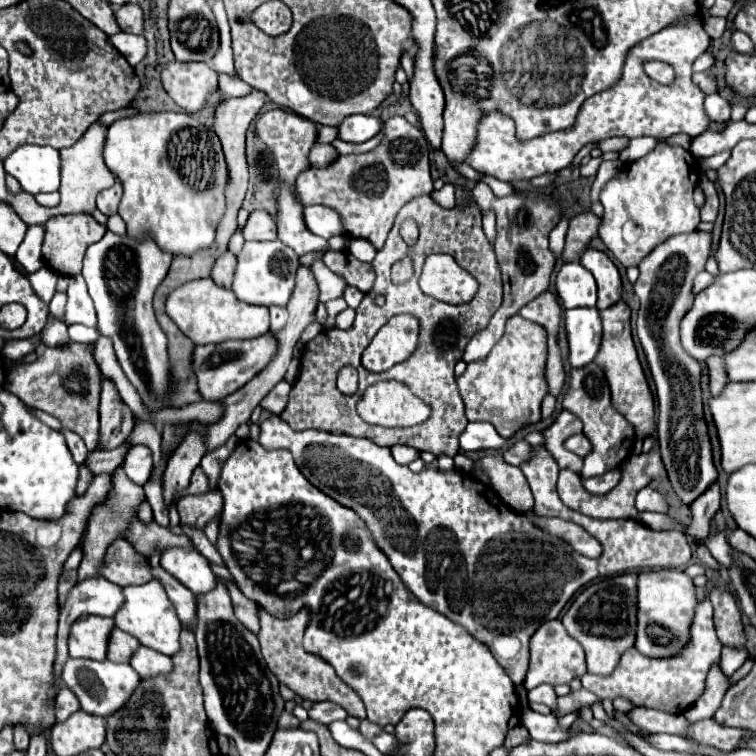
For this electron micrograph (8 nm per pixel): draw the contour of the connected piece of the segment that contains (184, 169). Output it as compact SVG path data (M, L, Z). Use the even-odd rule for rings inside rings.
M140 112L120 118L108 128L102 156L106 166L122 180L124 194L118 214L126 222L130 236L140 238L144 234L152 234L158 246L170 254L192 254L202 246L212 244L216 222L220 220L220 214L224 214L226 178L224 154L212 128L206 128L186 112Z

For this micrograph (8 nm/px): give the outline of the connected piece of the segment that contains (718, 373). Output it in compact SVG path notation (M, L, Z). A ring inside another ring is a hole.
M720 356L706 358L706 368L708 368L708 380L710 380L710 394L716 396L728 382L728 376L724 374L724 360Z

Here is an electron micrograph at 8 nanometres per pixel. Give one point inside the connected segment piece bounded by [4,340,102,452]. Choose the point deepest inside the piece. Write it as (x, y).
(64, 381)

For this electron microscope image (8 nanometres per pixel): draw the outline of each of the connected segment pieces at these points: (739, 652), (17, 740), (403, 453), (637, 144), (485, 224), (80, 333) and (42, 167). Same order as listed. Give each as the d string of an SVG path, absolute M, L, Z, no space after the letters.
M724 646L722 648L722 672L726 676L732 676L746 660L748 660L748 650L746 648L734 648L734 646Z
M22 726L14 728L14 750L26 750L30 742L30 736L26 734L26 730L22 730Z
M392 446L390 452L392 452L392 458L398 464L410 464L410 462L414 462L420 456L420 452L418 450L412 450L410 446Z
M641 137L630 139L628 145L619 153L619 159L623 163L630 163L646 155L656 146L654 137Z
M492 210L484 212L484 216L482 216L482 228L484 228L486 238L490 242L494 242L494 238L496 238L496 222L494 222L494 212Z
M70 326L70 338L72 340L98 340L100 334L96 334L96 328L88 328L88 326Z
M18 146L6 156L4 168L32 196L56 192L60 186L60 152L50 146Z

